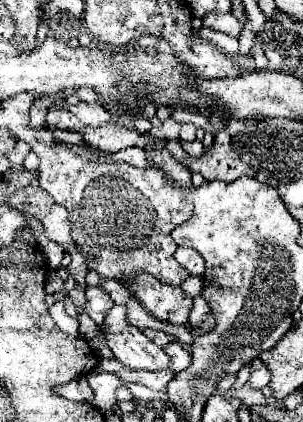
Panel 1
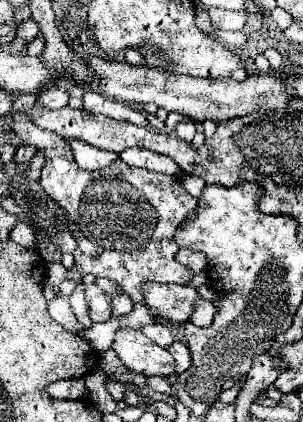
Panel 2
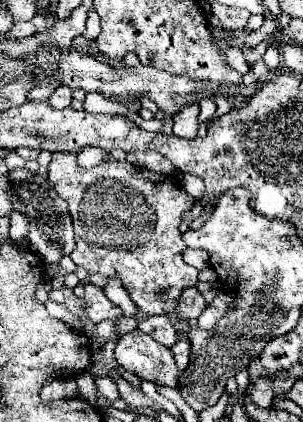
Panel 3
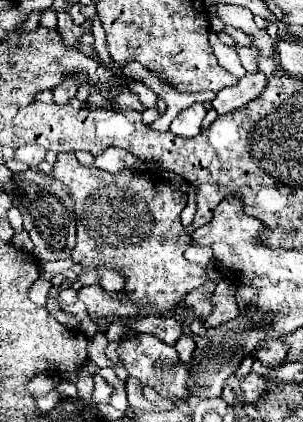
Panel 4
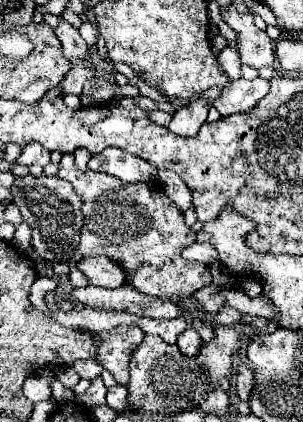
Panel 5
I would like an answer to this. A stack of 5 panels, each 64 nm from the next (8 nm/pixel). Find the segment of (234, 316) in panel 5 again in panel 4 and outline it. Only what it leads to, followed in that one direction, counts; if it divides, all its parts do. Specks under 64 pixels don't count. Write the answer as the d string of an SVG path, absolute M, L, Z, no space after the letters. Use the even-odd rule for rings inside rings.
M222 279L216 290L214 290L214 310L210 312L208 318L204 318L204 328L212 328L212 326L218 326L226 320L232 320L236 314L238 314L238 306L236 306L236 294L237 285L228 282L228 280Z

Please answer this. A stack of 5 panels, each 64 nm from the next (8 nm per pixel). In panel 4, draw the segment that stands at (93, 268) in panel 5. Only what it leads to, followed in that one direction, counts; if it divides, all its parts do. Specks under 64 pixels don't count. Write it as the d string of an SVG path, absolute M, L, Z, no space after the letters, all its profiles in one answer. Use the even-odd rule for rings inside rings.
M102 272L100 276L102 276L100 286L102 286L110 296L120 298L120 294L124 292L124 278L122 278L118 272Z

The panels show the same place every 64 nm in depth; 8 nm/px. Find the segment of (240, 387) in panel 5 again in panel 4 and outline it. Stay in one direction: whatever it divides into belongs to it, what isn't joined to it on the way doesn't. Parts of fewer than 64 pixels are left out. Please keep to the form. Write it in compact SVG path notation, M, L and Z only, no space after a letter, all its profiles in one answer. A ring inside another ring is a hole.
M250 372L240 380L242 398L244 403L258 402L260 396L268 390L268 384L265 384L262 376Z

